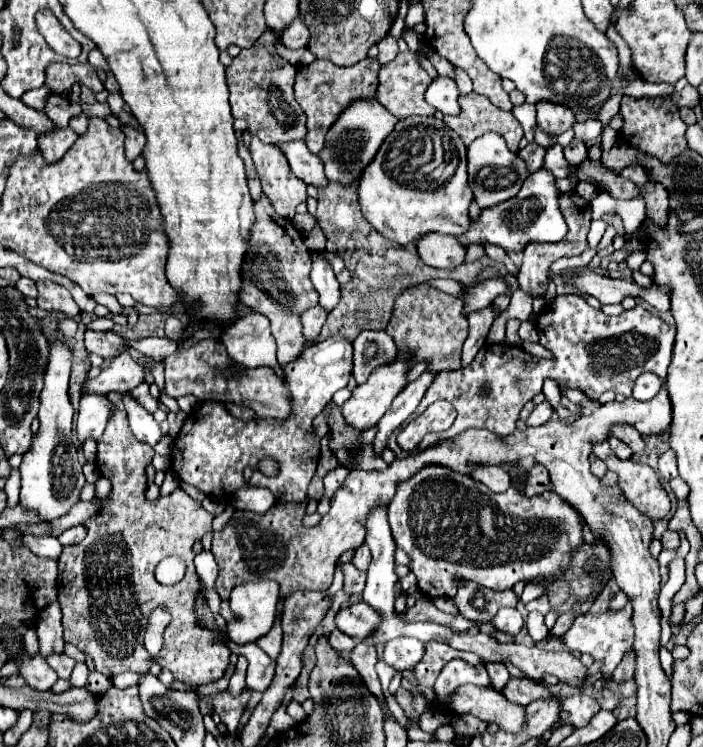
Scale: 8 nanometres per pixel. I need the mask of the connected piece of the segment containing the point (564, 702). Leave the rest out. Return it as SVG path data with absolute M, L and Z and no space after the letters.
M586 693L558 697L558 701L560 701L560 717L558 717L558 725L554 725L554 729L562 727L562 725L572 725L574 729L576 727L580 729L580 727L588 725L588 721L600 711L598 701Z

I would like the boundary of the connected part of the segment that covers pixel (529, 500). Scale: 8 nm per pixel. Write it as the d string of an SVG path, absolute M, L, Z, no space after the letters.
M438 465L424 467L412 477L412 481L400 483L396 497L388 505L388 523L396 545L402 547L410 557L408 569L416 575L420 593L432 599L452 599L456 595L458 577L486 585L494 591L512 589L512 585L518 581L530 583L540 577L560 577L564 567L568 567L572 549L584 545L584 517L554 491L547 490L542 495L522 497L522 493L514 489L512 483L506 493L492 493L484 483Z

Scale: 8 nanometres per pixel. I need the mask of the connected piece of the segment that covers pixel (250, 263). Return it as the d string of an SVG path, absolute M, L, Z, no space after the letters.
M266 195L254 203L256 223L252 227L252 245L248 257L242 265L242 293L240 301L256 313L262 313L270 319L270 329L278 345L278 365L290 365L304 351L304 335L300 313L318 305L318 293L310 281L312 257L300 231L292 225L290 219L280 217Z

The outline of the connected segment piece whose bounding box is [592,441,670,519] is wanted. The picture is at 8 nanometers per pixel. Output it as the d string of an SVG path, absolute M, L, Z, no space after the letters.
M608 441L594 443L592 453L606 463L610 471L618 475L618 485L626 493L628 501L646 517L662 519L670 511L670 499L666 489L660 485L656 471L650 465L636 463L632 459L622 461L618 459Z

